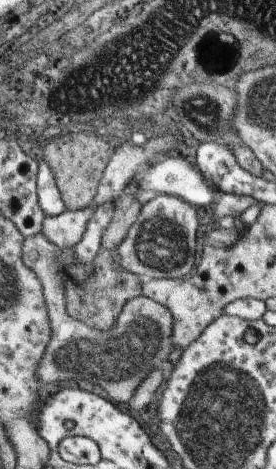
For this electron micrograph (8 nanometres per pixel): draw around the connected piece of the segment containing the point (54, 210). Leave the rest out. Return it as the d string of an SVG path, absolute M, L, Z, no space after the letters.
M44 160L38 164L36 185L38 201L44 216L56 217L62 215L67 208L57 188L53 173Z

